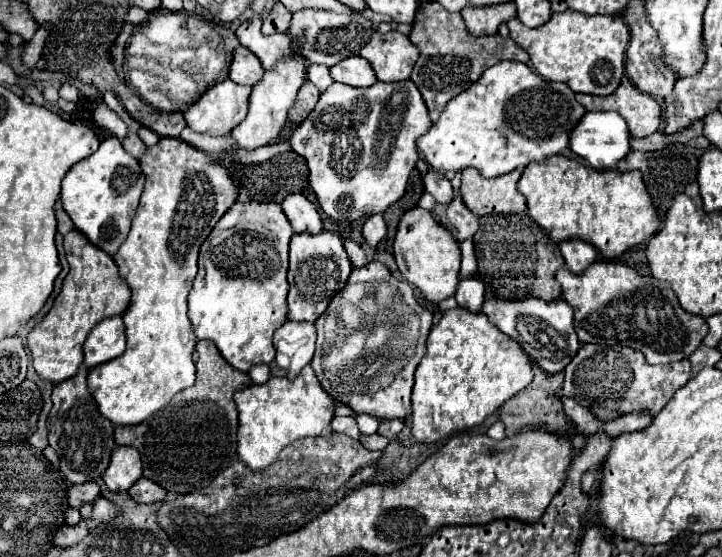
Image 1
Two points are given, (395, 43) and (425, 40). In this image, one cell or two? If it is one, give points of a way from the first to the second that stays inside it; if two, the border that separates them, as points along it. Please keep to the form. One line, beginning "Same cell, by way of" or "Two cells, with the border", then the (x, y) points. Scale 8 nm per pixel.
Two cells, with the border (409, 36), (410, 40), (419, 48), (419, 58), (416, 64), (414, 64), (412, 73), (410, 74), (410, 79)

